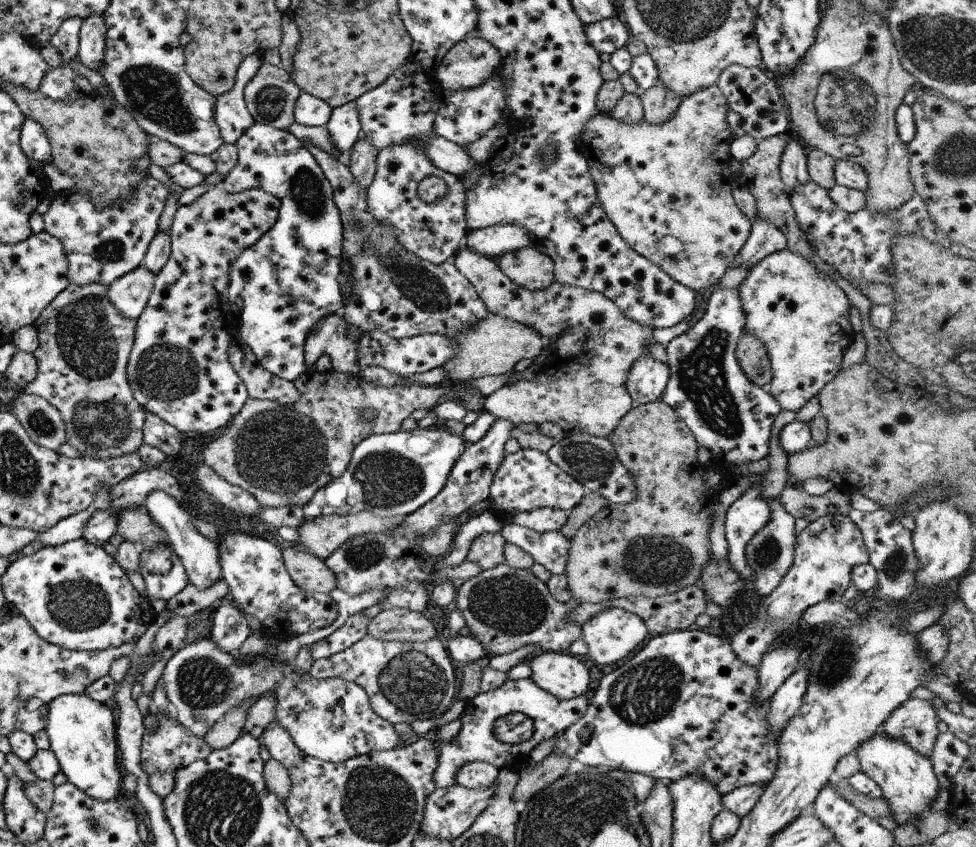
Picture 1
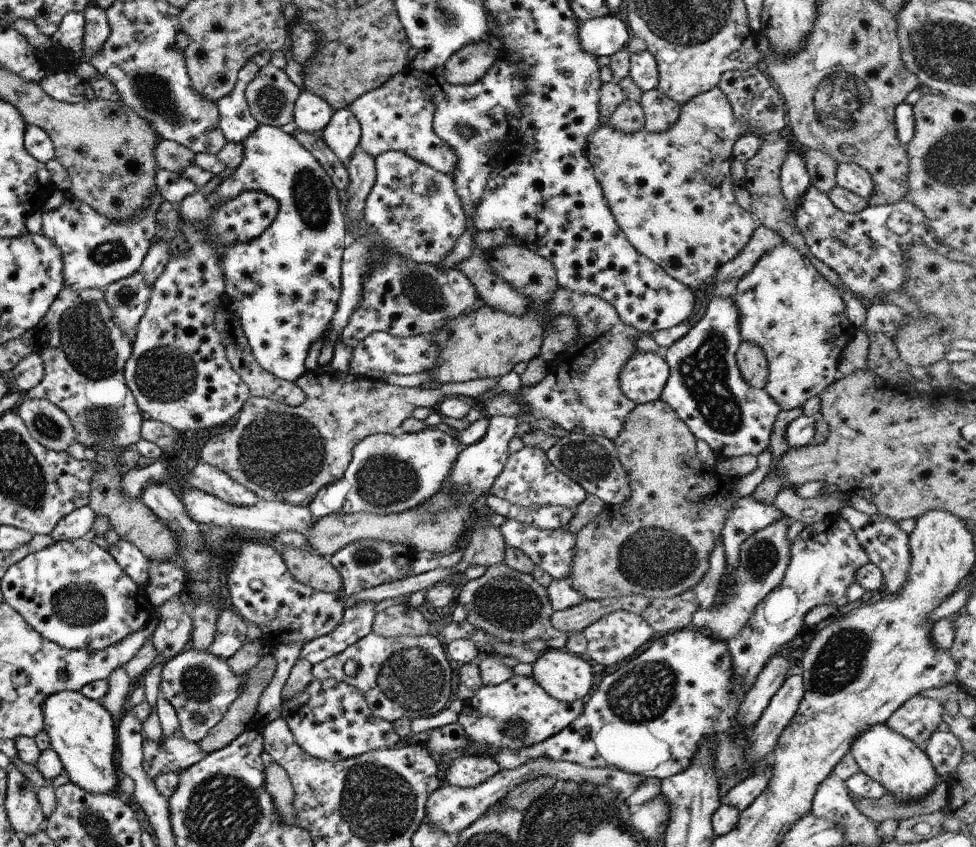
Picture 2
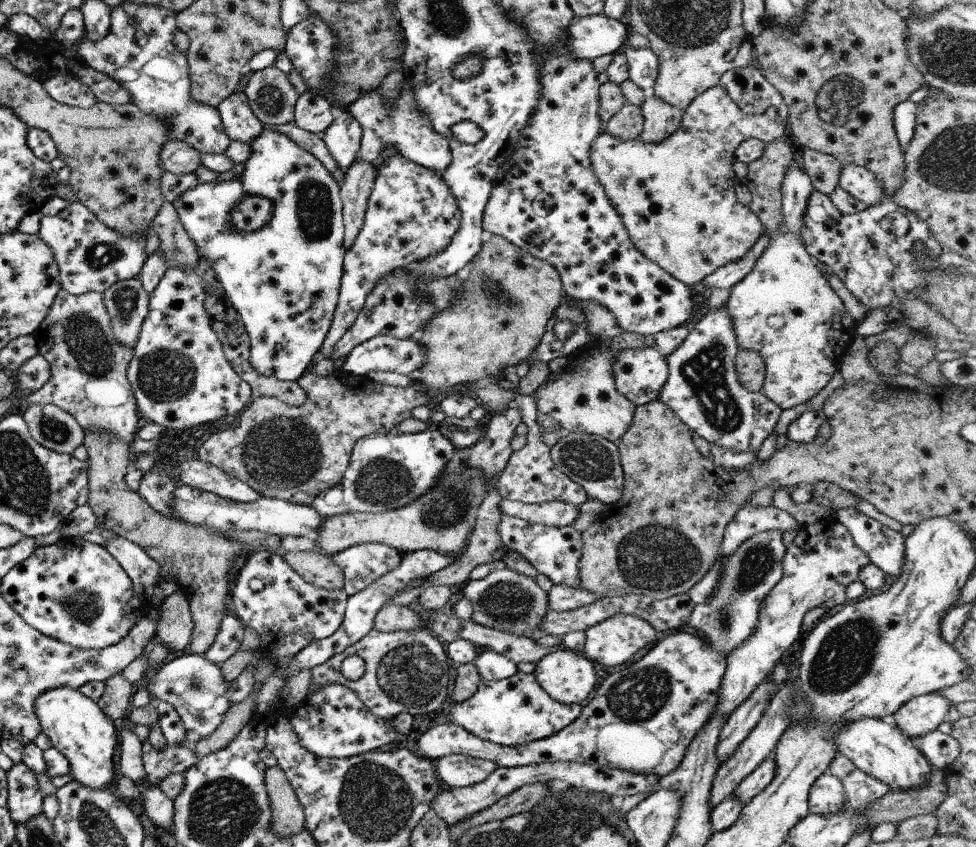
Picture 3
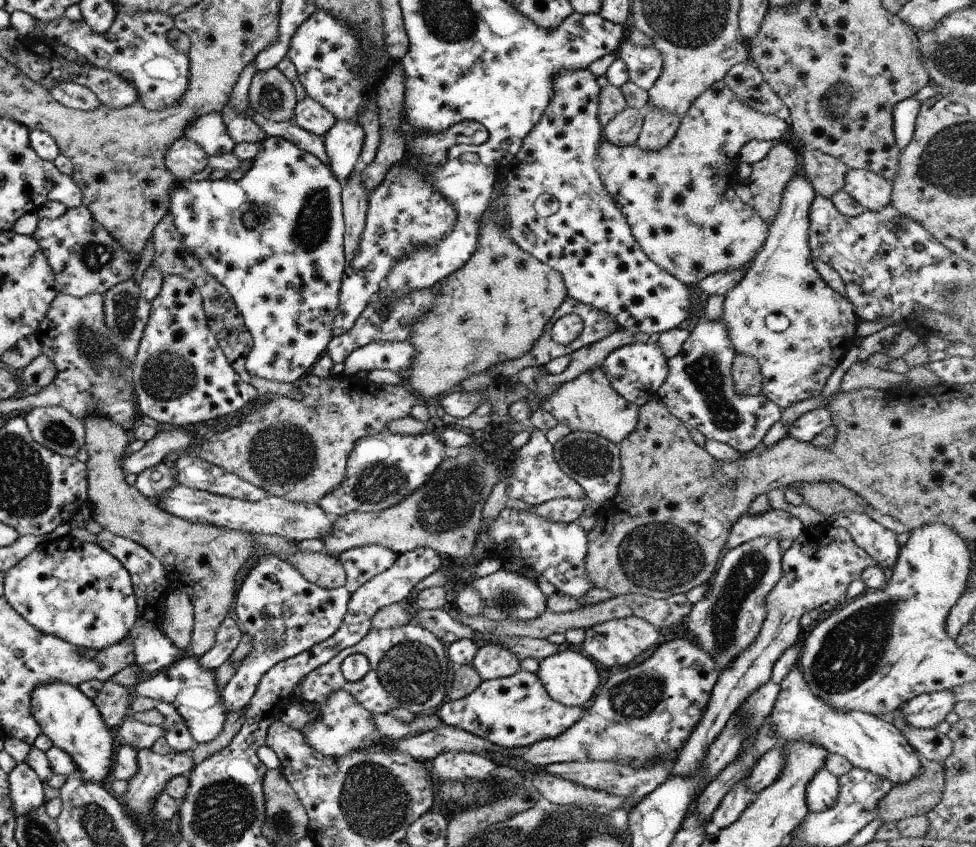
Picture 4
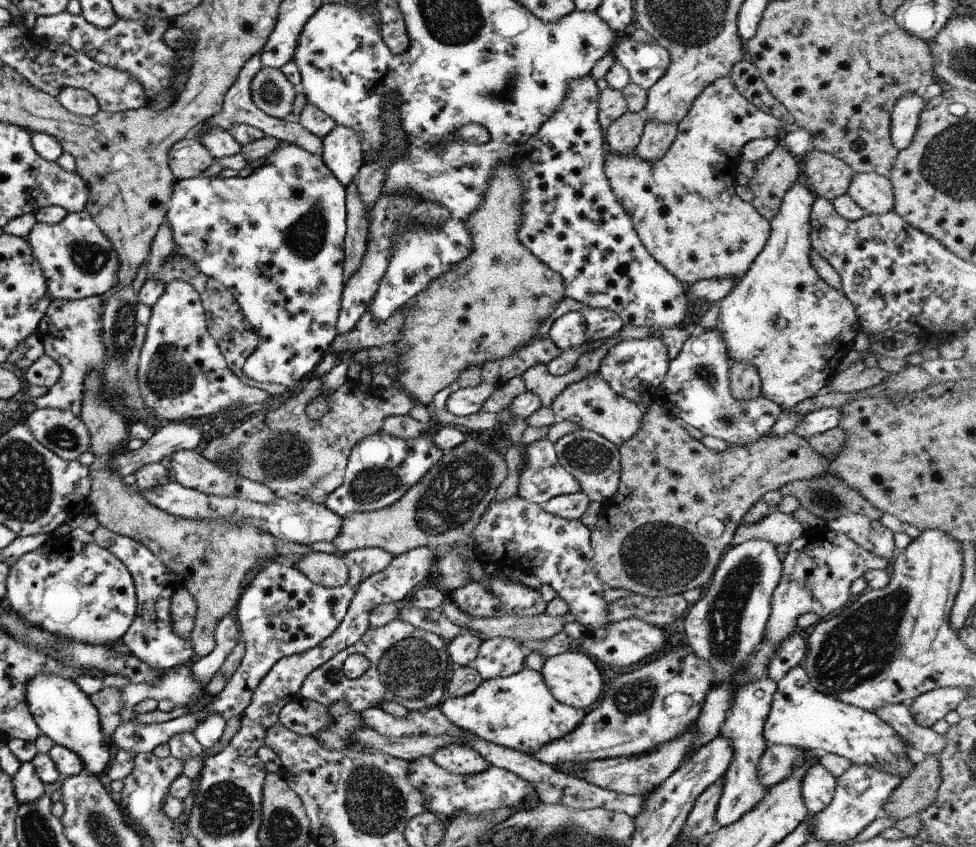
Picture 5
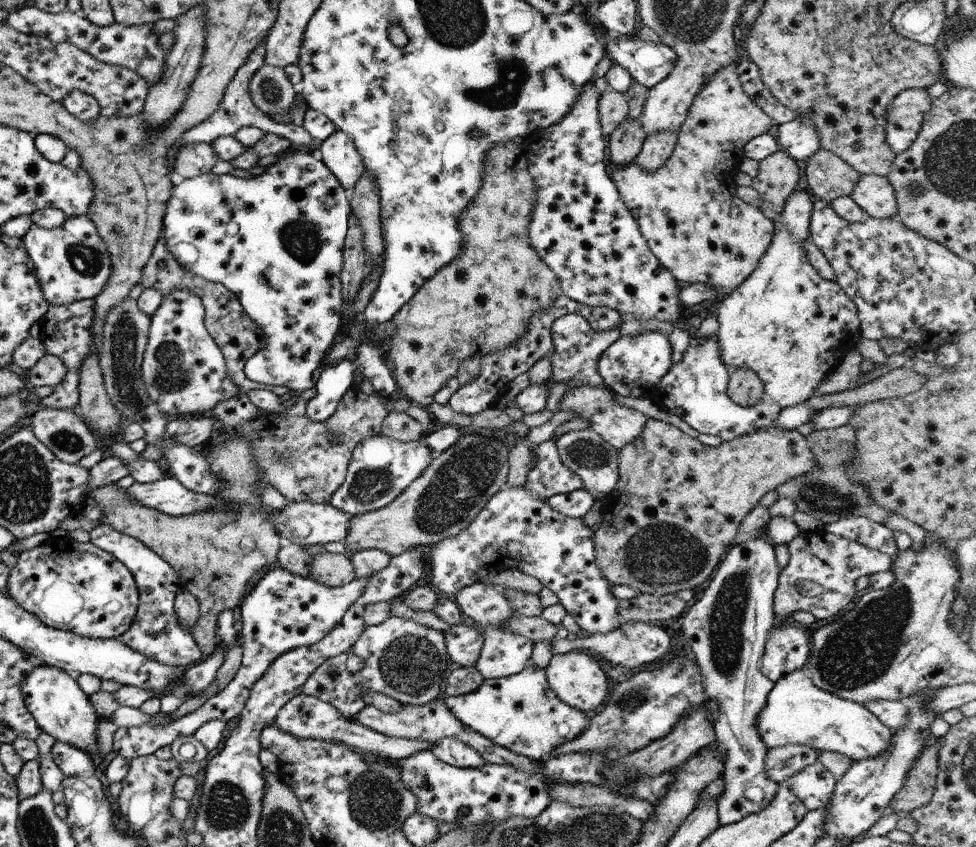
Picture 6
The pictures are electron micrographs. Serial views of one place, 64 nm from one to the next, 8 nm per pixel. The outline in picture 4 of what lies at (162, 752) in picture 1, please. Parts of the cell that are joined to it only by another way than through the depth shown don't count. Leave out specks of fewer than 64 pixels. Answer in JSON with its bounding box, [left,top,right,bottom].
[120,748,195,820]

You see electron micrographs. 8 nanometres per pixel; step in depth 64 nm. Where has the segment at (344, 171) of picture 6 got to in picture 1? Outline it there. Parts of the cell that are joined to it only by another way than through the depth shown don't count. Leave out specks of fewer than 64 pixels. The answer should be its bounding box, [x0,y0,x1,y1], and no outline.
[326,101,362,156]

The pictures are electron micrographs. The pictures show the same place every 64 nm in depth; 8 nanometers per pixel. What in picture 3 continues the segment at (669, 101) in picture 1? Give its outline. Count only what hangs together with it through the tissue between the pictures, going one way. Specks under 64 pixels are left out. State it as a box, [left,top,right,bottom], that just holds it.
[640,92,683,143]

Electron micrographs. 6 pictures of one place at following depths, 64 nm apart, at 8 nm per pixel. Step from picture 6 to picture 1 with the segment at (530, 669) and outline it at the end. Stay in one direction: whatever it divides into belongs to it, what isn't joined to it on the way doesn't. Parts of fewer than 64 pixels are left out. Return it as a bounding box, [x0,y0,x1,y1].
[433,679,590,788]

